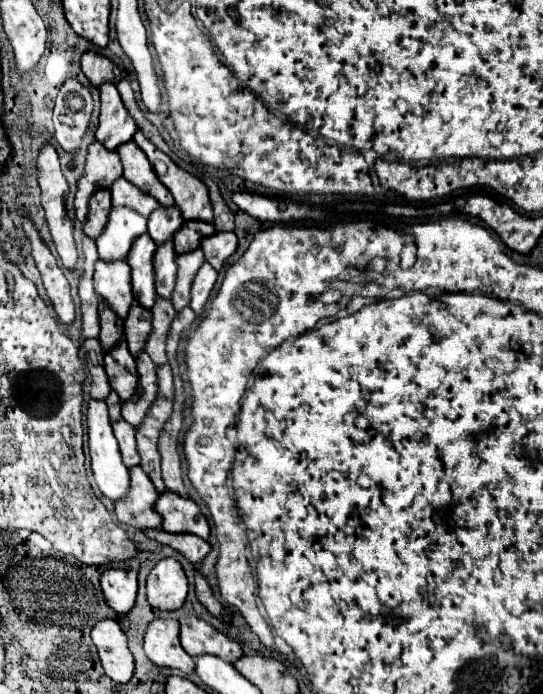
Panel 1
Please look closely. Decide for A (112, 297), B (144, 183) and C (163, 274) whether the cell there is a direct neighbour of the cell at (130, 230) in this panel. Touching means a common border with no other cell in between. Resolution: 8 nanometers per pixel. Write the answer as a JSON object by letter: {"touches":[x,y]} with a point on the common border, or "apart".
{"A":{"touches":[112,261]},"B":"apart","C":"apart"}

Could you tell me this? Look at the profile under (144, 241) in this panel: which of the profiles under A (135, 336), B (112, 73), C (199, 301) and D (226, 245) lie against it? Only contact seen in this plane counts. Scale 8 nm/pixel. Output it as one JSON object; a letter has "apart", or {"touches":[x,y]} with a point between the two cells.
{"A":{"touches":[142,306]},"B":"apart","C":"apart","D":"apart"}

